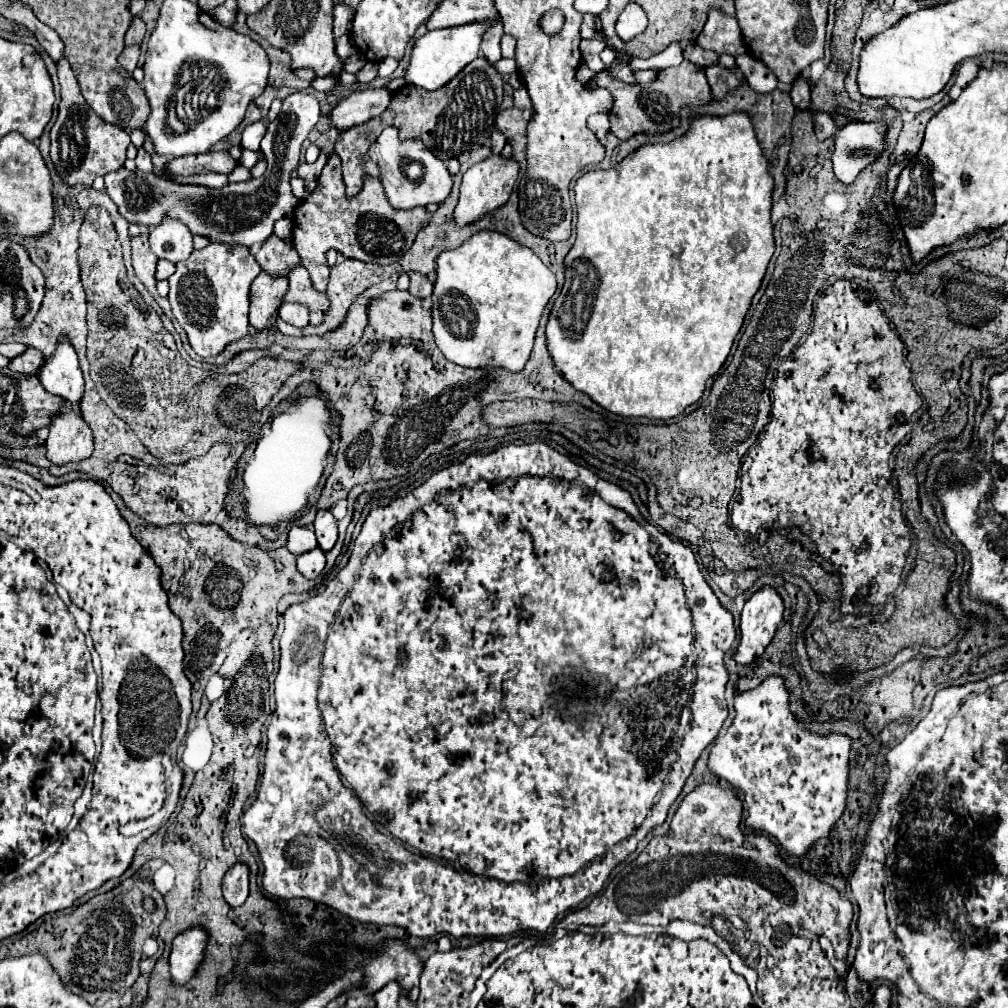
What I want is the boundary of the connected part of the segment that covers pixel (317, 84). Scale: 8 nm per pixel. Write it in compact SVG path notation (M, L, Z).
M328 74L328 76L324 76L324 78L316 78L316 80L312 82L312 86L314 86L318 92L332 92L338 82L340 82L338 74Z

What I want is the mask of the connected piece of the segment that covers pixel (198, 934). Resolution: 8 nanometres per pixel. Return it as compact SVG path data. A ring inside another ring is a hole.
M190 928L174 938L170 952L170 972L176 986L184 986L196 972L198 964L204 960L206 932L202 928Z

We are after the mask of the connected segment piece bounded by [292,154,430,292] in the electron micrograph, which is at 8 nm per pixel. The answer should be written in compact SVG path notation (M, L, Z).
M332 154L322 170L316 190L296 206L294 210L294 230L292 230L292 244L302 258L302 266L310 272L312 284L316 290L324 292L328 286L330 268L326 264L326 252L330 248L340 250L348 258L358 258L362 262L374 264L394 264L410 250L416 234L426 228L430 222L430 214L426 208L412 208L412 210L396 210L388 204L384 196L384 188L380 180L366 178L362 192L356 198L346 198L344 182L342 182L342 168L340 158Z

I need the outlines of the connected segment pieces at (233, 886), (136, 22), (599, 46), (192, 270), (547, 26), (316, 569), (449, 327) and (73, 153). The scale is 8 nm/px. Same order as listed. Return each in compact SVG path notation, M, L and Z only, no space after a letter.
M234 864L226 872L222 892L224 892L224 900L230 906L242 906L246 902L246 898L248 898L248 868L244 864Z
M134 18L134 20L132 20L132 26L130 26L128 32L126 32L126 46L130 46L130 44L140 44L142 38L144 38L144 32L146 32L146 24L144 24L140 18Z
M582 39L580 43L580 51L583 56L586 53L601 53L605 48L605 42L598 39Z
M208 244L202 250L194 250L188 260L176 264L176 272L170 282L170 306L174 318L188 334L192 350L200 358L220 354L230 342L248 334L248 298L250 284L260 274L260 266L244 246L234 244Z
M552 9L542 16L540 28L544 30L544 34L548 34L548 36L550 36L550 34L560 32L562 24L564 24L563 12L559 9Z
M314 548L312 552L298 556L298 570L308 580L316 578L324 570L324 564L326 564L326 558L324 558L324 552L320 548Z
M478 232L456 250L442 252L438 256L436 284L432 294L432 332L442 354L464 368L504 368L508 372L520 372L532 352L534 334L540 316L556 290L554 272L542 264L542 260L526 246L520 246L512 238L500 232Z
M66 58L56 62L56 68L60 80L60 104L58 104L58 118L50 130L52 136L50 158L68 186L72 184L92 186L96 176L106 176L108 172L122 168L126 160L126 148L130 144L130 136L122 128L106 124L92 112L92 108L88 108Z

